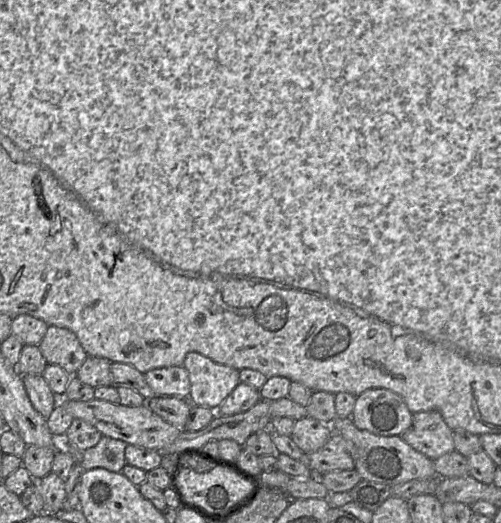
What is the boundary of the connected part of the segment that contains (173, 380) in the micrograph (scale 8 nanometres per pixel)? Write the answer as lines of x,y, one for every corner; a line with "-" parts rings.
183,366
154,369
146,372
144,377
157,396
189,398
190,380

